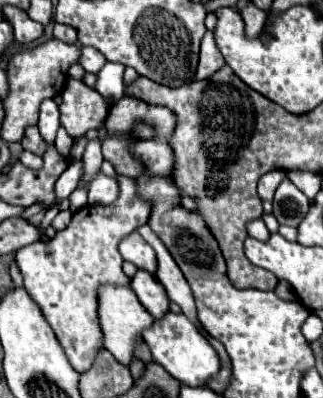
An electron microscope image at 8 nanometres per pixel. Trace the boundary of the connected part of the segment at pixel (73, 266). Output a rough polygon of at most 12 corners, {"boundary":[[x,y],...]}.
{"boundary":[[116,175],[54,239],[16,251],[70,365],[102,347],[96,289],[130,283],[118,241],[152,205]]}

